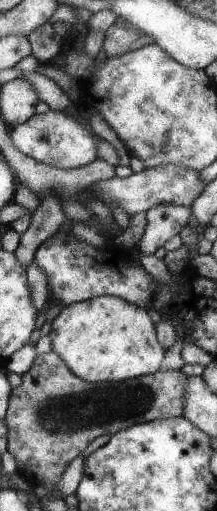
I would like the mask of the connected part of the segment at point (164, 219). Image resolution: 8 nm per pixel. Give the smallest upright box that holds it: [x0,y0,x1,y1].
[140,204,191,254]

